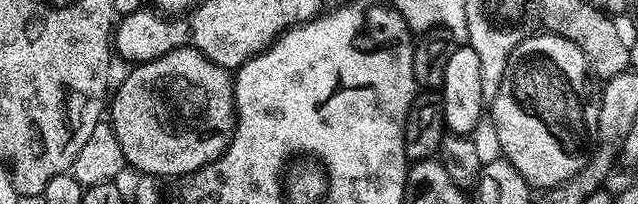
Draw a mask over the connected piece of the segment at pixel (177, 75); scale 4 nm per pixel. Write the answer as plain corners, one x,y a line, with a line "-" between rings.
186,46
187,48
175,48
164,51
163,55
155,57
153,60
139,62
134,65
135,68
123,81
119,84
119,89
114,89
113,95
109,100
109,123
112,130
116,134
117,142
120,143
121,150
124,151
126,163
132,168
136,168
136,173
142,175
151,175
158,178
172,176
178,178
187,176
190,172
196,172
197,169
203,168
207,164
211,164
217,159
220,154
227,149
229,142
235,133
235,81
232,73
226,68
217,66
217,62
210,60
205,53
199,51
194,46

